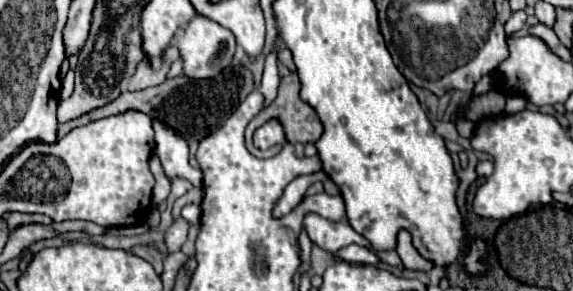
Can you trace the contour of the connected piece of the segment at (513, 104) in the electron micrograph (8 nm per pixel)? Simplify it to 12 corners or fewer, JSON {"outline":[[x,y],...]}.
{"outline":[[507,96],[505,114],[515,114],[525,110],[527,98]]}

